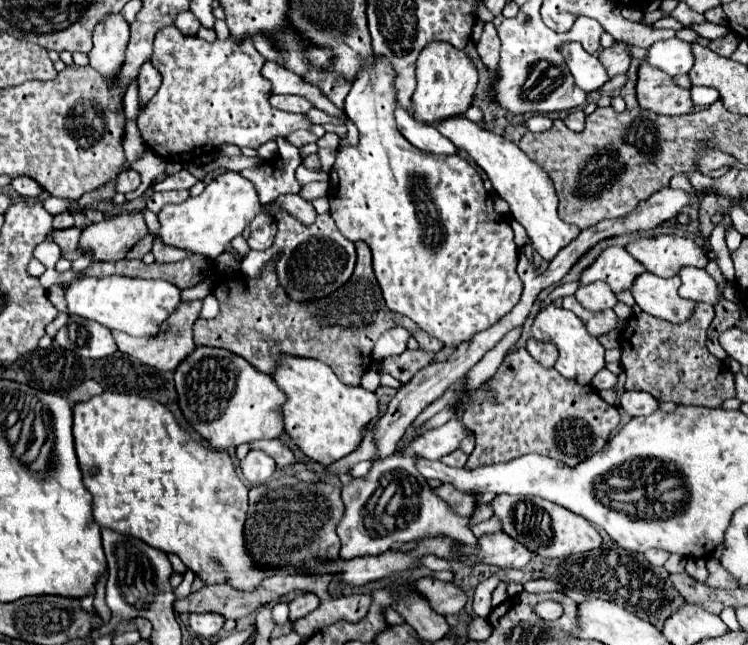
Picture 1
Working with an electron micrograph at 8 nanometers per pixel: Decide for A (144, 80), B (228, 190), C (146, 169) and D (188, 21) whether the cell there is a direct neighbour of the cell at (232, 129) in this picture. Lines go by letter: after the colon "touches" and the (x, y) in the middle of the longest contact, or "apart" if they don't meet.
A: touches (159, 86)
B: apart
C: touches (157, 153)
D: touches (182, 33)

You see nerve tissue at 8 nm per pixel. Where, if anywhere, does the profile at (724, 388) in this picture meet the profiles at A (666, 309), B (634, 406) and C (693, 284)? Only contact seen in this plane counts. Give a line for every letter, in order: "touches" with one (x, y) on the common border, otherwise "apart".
A: touches (666, 319)
B: touches (645, 391)
C: touches (705, 303)

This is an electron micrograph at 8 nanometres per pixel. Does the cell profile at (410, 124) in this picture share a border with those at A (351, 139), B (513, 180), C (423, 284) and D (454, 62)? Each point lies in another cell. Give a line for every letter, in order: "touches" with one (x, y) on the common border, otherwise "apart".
A: apart
B: touches (445, 136)
C: touches (412, 143)
D: touches (420, 121)

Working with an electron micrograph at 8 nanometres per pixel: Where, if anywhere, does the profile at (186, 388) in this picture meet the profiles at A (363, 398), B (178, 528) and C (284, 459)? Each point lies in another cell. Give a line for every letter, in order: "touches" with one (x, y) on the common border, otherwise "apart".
A: touches (284, 401)
B: touches (210, 445)
C: touches (265, 439)

